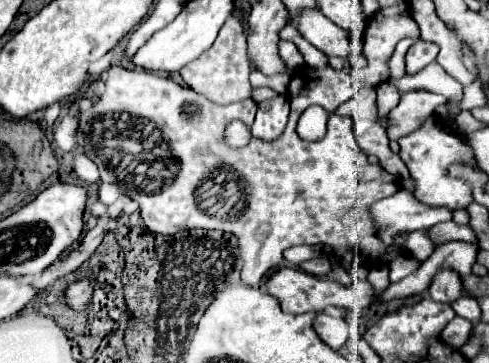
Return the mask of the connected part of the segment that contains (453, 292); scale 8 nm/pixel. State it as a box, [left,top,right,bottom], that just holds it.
[427,270,463,304]

